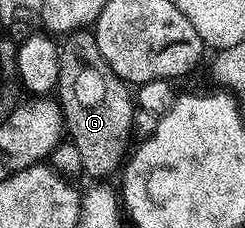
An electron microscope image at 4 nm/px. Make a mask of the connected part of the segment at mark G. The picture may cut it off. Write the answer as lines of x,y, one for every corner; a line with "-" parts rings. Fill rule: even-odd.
81,28
71,31
65,37
59,49
58,63
60,72
57,74
56,98
62,109
63,123
73,145
79,149
83,173
92,176
94,180
100,180
115,172
121,167
125,159
128,138
133,135
133,123
135,105
127,83
118,78
111,70
111,66
104,60
96,44
93,31

